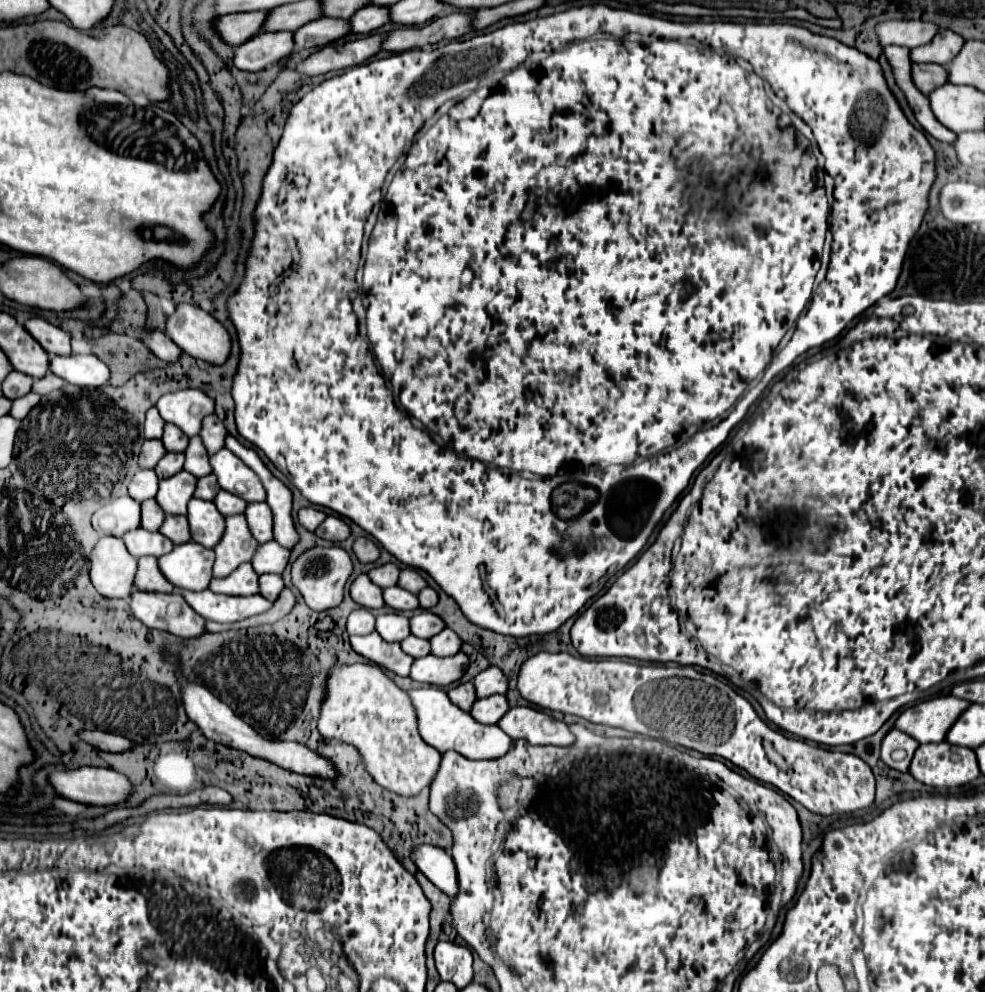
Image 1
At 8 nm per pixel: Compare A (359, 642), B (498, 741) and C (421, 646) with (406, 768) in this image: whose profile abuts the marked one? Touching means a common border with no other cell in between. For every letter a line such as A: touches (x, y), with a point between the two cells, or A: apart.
A: touches (379, 666)
B: touches (417, 725)
C: apart

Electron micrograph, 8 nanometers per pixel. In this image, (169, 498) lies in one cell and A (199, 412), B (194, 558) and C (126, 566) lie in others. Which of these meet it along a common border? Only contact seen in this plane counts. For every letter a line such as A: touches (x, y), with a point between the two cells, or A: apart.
A: apart
B: apart
C: apart

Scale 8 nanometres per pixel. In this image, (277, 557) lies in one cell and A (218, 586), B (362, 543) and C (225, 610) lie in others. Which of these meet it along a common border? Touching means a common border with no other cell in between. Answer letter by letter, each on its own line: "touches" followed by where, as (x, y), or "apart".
A: touches (253, 568)
B: apart
C: apart

